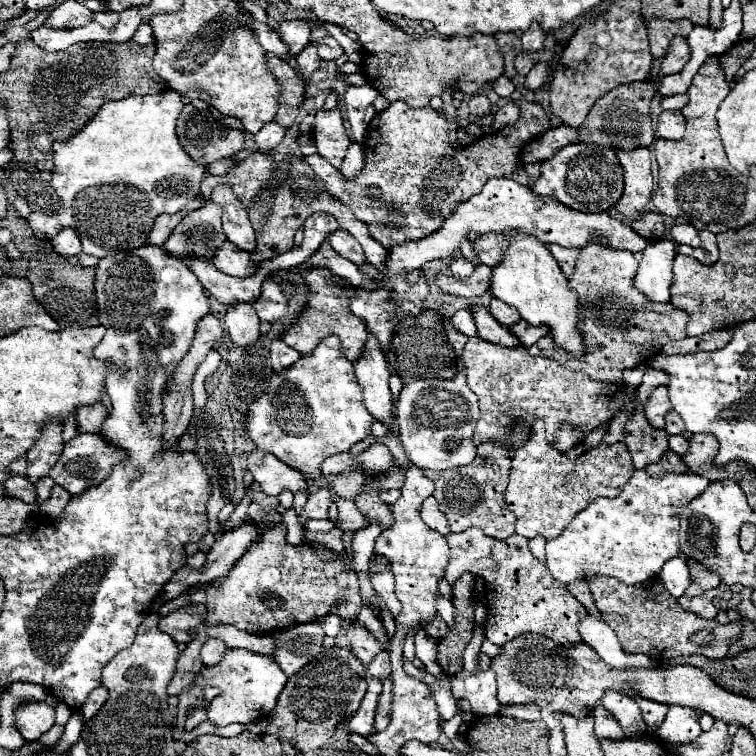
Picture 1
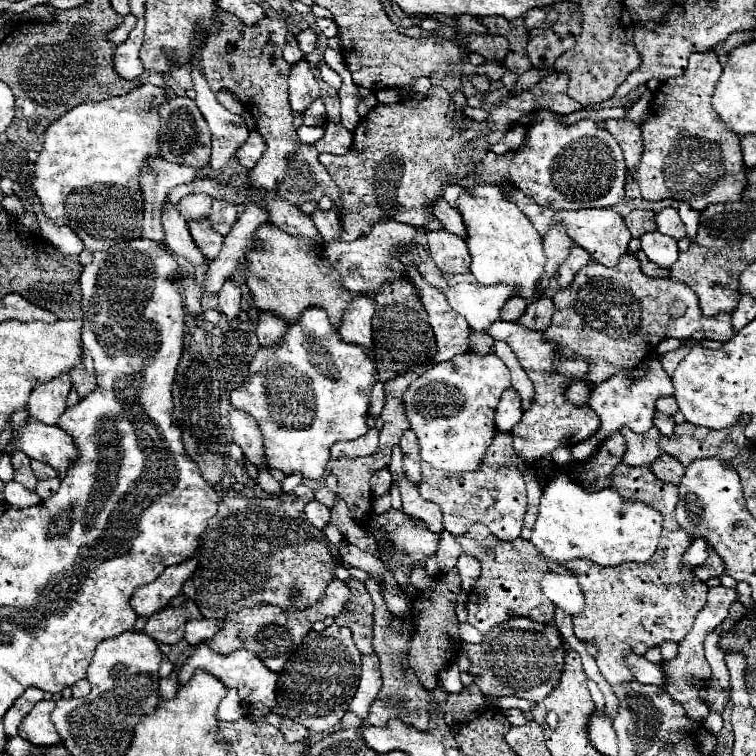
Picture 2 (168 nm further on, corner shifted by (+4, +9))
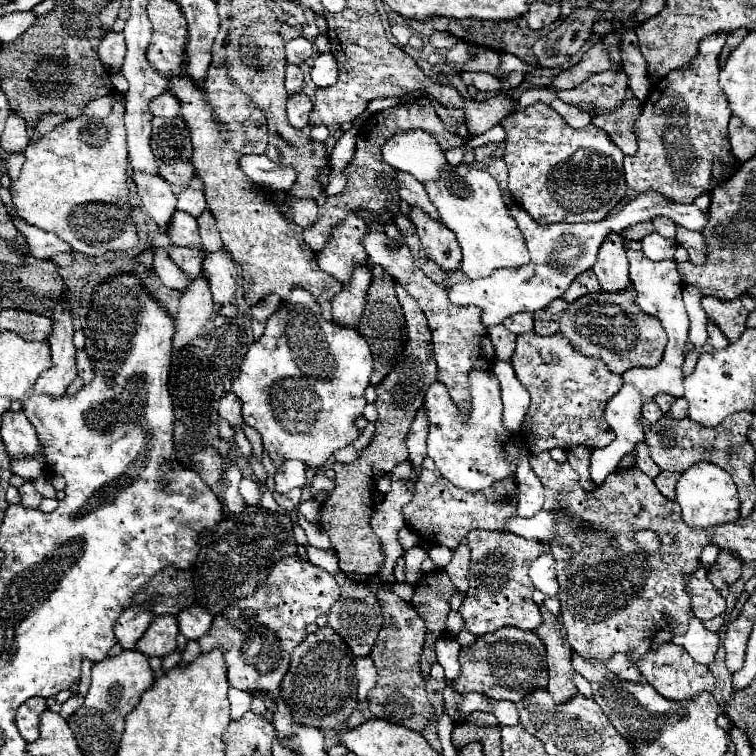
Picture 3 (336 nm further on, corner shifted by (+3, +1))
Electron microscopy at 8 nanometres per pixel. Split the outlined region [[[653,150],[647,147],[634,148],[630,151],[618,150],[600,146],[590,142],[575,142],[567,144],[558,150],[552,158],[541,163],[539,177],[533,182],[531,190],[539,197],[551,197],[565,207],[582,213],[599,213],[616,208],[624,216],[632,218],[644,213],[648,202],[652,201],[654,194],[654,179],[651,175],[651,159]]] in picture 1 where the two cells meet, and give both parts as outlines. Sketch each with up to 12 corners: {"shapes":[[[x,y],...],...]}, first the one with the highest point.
{"shapes":[[[567,144],[531,186],[582,213],[608,211],[624,190],[616,151]],[[653,150],[616,151],[624,190],[614,206],[632,218],[654,194]]]}

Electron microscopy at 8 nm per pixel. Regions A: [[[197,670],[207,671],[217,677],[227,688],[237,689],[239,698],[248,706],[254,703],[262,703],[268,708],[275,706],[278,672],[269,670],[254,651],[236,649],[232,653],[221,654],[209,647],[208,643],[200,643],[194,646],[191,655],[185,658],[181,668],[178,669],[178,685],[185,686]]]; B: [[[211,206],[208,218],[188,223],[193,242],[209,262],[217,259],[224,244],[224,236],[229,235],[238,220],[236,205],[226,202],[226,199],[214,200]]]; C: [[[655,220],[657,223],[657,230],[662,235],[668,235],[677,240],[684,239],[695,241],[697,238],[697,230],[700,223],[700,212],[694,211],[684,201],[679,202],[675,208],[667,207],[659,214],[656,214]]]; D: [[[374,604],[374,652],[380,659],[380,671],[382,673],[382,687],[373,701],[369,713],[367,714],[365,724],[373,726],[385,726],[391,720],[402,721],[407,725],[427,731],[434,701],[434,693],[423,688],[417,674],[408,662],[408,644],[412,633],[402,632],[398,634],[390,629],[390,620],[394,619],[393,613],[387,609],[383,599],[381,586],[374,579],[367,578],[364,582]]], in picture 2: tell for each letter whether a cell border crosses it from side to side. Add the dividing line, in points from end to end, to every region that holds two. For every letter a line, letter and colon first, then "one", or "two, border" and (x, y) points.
A: one
B: two, border (208, 218), (211, 226), (223, 236)
C: two, border (677, 208), (677, 213), (685, 226), (687, 236)
D: one

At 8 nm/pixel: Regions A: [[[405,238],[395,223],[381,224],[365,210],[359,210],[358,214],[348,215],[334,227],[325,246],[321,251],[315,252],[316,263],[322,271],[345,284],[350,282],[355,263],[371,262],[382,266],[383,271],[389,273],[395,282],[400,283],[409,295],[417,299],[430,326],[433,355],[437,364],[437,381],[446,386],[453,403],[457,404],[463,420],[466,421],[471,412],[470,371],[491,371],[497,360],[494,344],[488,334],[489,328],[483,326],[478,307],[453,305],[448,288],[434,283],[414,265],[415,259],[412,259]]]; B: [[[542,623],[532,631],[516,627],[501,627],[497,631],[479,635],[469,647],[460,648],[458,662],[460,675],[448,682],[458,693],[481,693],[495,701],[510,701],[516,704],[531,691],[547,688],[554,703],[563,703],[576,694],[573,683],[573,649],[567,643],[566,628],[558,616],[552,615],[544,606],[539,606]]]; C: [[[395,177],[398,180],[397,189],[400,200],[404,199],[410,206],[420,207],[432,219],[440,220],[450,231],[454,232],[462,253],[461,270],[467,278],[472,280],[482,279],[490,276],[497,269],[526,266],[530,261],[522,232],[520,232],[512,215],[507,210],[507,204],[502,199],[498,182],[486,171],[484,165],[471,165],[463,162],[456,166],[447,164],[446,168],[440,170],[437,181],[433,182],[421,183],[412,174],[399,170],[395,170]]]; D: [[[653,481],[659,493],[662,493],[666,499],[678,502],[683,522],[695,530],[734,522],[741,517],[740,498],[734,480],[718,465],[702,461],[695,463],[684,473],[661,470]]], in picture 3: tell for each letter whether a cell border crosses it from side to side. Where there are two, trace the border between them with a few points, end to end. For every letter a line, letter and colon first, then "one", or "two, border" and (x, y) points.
A: two, border (356, 214), (364, 220), (368, 227), (360, 241), (369, 261)
B: two, border (535, 631), (545, 649), (547, 687)
C: two, border (423, 183), (427, 197), (435, 208), (439, 219)
D: two, border (681, 473), (675, 483), (675, 499)

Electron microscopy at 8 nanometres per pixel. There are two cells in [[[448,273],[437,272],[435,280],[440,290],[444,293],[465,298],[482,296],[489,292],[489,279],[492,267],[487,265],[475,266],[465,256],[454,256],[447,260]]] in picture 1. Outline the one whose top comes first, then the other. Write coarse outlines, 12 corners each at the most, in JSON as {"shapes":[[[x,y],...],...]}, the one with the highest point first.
{"shapes":[[[463,255],[449,258],[447,272],[456,278],[471,276],[476,267]],[[476,266],[467,278],[449,273],[435,280],[444,293],[465,298],[489,292],[492,267]]]}

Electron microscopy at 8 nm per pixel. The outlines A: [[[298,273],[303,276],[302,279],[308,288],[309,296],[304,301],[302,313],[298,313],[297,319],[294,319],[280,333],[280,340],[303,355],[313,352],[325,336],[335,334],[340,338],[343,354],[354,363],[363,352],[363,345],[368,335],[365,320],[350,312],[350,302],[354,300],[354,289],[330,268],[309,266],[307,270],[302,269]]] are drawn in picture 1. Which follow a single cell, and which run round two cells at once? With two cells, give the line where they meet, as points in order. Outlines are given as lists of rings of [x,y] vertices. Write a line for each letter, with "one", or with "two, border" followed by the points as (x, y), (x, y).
A: one

